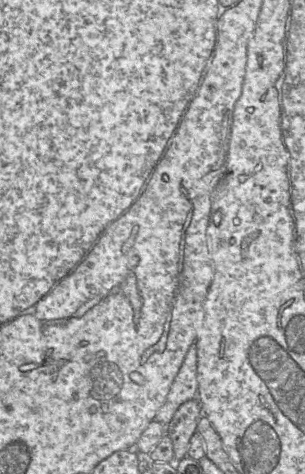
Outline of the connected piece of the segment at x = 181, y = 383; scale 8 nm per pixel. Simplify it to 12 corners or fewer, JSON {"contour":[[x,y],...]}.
{"contour":[[190,345],[154,420],[168,425],[197,398],[197,345]]}

